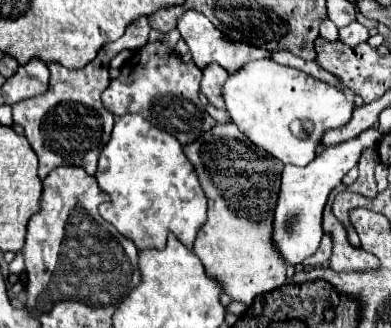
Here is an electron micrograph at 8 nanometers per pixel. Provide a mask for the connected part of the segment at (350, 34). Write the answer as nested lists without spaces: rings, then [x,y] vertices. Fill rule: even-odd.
[[[352,21],[350,25],[342,27],[340,29],[340,41],[348,47],[356,47],[360,43],[366,43],[368,41],[368,29],[364,25],[360,25],[358,21]]]

